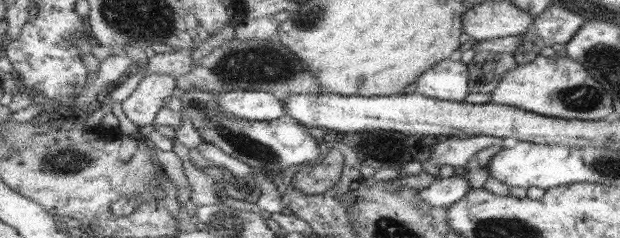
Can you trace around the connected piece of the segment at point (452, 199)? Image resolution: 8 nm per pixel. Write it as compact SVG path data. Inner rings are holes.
M463 171L447 173L436 179L430 186L423 188L420 198L435 207L450 208L471 191L471 183L467 182Z

